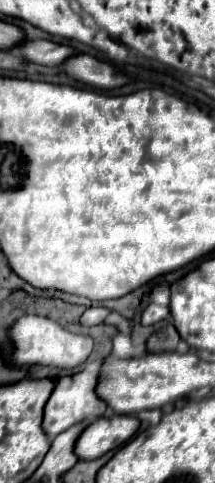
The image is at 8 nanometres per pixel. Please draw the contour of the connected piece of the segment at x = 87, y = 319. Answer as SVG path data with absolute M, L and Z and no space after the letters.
M93 307L93 309L87 309L83 315L81 315L81 325L85 327L93 327L93 325L99 325L105 321L105 317L109 315L109 311L105 307Z

